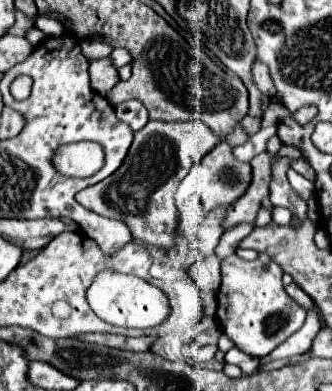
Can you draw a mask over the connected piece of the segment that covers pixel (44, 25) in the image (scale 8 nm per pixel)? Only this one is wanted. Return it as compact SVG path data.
M38 16L35 26L44 31L46 37L60 37L60 35L66 33L66 29L62 23L44 16Z

